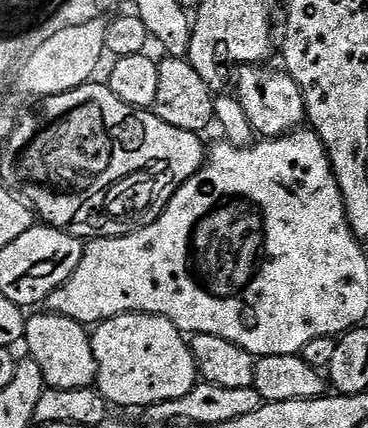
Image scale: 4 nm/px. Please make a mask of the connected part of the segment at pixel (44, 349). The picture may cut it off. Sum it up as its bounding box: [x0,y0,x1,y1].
[25,312,97,390]

